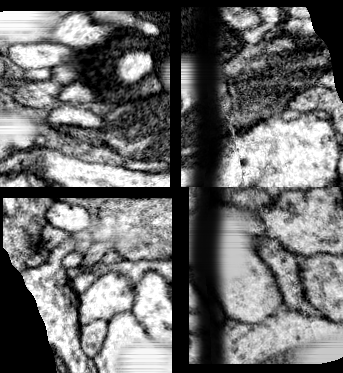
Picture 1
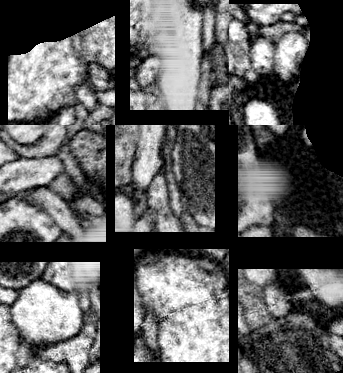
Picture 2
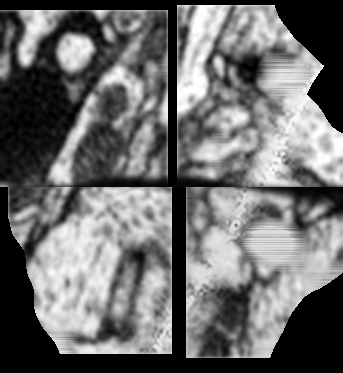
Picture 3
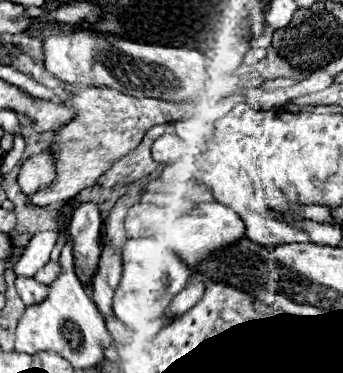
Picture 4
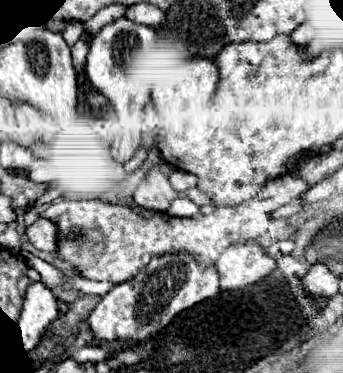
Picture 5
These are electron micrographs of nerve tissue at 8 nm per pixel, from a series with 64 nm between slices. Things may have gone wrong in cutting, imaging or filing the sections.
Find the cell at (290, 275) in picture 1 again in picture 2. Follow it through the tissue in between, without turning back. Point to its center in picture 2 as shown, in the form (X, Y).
(74, 354)

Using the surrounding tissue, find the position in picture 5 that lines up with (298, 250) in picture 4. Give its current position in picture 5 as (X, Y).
(263, 32)

